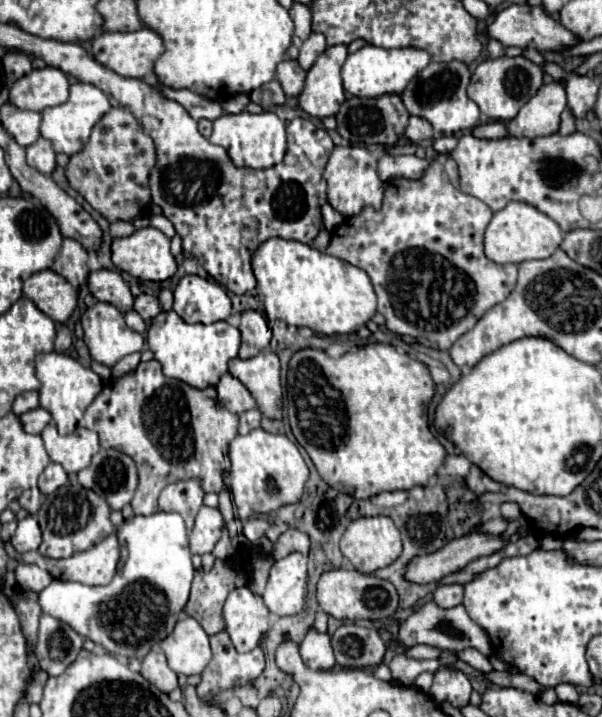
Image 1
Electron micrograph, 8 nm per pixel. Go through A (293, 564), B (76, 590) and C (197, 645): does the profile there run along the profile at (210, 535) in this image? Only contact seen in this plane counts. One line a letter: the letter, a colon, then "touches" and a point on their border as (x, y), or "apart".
A: apart
B: touches (188, 544)
C: apart

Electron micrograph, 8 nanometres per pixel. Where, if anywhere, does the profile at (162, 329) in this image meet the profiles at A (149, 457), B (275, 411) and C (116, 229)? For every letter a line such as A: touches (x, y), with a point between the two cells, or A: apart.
A: touches (180, 379)
B: touches (228, 361)
C: apart

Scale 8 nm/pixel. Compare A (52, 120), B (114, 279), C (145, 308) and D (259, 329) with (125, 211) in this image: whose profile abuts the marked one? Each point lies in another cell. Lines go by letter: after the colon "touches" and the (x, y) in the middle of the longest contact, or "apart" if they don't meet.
A: touches (91, 132)
B: apart
C: apart
D: apart

